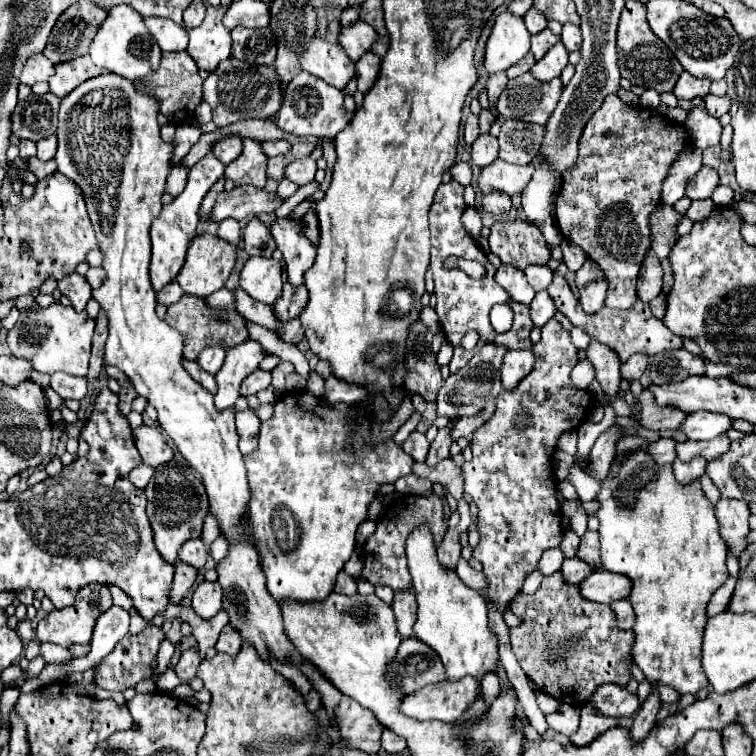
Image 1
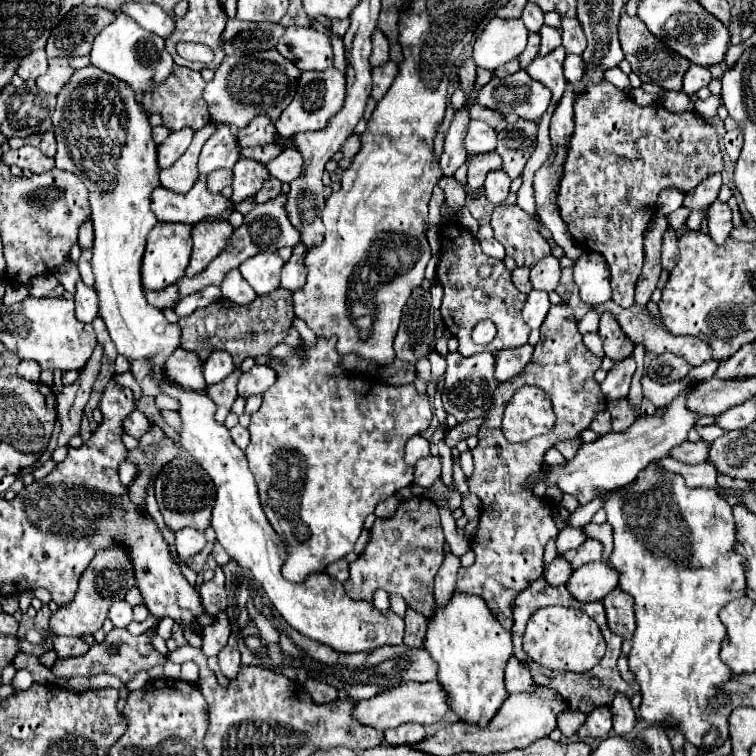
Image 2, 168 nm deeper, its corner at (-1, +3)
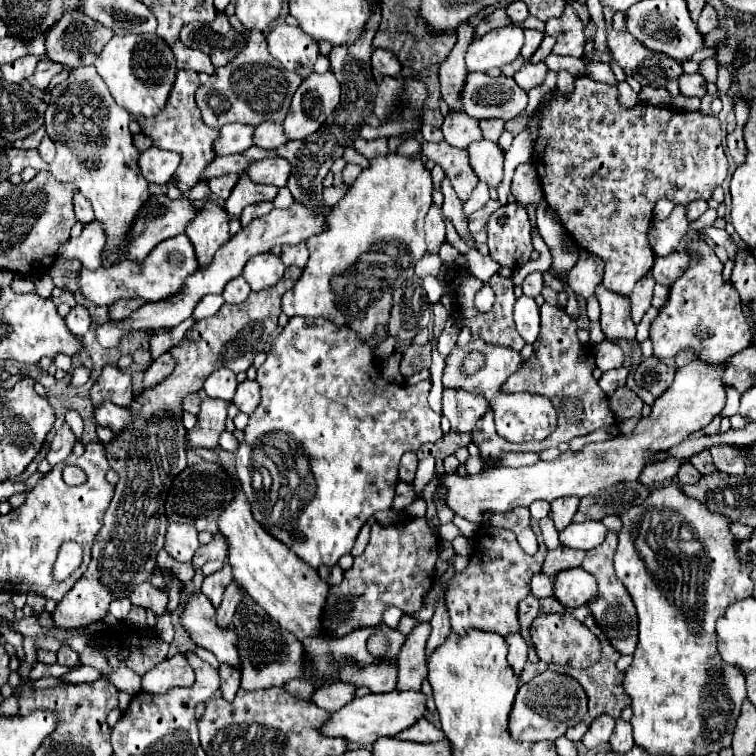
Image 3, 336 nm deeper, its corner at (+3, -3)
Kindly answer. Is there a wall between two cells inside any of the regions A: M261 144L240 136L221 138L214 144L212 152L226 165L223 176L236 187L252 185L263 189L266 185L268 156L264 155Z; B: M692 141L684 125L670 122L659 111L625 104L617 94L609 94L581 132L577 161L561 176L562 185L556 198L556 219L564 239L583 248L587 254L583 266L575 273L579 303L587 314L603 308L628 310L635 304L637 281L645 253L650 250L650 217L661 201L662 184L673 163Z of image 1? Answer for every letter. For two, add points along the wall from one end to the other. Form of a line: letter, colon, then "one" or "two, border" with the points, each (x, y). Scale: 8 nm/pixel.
A: two, border (244, 138), (242, 140), (242, 151), (231, 163), (226, 165)
B: two, border (587, 257), (592, 259), (602, 269), (606, 278), (607, 290), (604, 304)

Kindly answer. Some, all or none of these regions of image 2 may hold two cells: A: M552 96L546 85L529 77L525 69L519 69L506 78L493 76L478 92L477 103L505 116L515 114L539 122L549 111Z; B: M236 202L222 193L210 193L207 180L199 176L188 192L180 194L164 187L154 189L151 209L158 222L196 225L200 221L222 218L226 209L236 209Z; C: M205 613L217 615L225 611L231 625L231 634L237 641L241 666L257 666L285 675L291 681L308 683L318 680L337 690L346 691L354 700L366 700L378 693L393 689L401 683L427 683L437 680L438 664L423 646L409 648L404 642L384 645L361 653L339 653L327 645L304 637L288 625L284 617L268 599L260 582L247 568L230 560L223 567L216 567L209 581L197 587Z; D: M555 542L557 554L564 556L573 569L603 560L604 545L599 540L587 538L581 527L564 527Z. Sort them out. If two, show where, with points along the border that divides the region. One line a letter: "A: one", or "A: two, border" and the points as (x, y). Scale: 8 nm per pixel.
A: one
B: one
C: two, border (221, 567), (226, 592), (225, 610)
D: two, border (587, 538), (578, 547), (570, 548), (563, 555)

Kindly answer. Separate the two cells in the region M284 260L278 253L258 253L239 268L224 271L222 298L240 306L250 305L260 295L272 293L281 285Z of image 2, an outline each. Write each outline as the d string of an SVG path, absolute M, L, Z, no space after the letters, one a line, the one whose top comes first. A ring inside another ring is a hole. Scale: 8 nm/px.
M258 253L239 265L239 271L257 295L272 293L281 285L284 260L278 253Z
M239 268L224 271L223 281L219 287L222 289L223 299L240 306L250 305L259 296L250 287L245 277L240 273Z

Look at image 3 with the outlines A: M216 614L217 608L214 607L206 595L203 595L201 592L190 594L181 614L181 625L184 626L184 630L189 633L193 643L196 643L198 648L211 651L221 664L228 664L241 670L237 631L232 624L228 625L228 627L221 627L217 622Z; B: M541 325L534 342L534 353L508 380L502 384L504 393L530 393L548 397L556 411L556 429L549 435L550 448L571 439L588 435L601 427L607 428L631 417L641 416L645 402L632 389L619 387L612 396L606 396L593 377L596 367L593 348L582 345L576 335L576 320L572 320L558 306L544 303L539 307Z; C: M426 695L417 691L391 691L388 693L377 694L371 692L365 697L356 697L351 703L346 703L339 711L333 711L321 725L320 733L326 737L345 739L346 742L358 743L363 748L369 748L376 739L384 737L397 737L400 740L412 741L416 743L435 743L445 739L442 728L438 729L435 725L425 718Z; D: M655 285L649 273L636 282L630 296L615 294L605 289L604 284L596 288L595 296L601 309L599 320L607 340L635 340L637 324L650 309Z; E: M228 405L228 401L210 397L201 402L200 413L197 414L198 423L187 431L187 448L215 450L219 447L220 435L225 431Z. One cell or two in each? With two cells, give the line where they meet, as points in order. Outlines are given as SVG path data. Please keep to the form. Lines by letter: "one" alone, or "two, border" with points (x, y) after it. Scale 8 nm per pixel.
A: one
B: two, border (609, 396), (608, 406), (618, 422)
C: two, border (424, 717), (418, 718), (410, 726), (394, 735)
D: two, border (629, 296), (630, 315), (636, 324)
E: one

